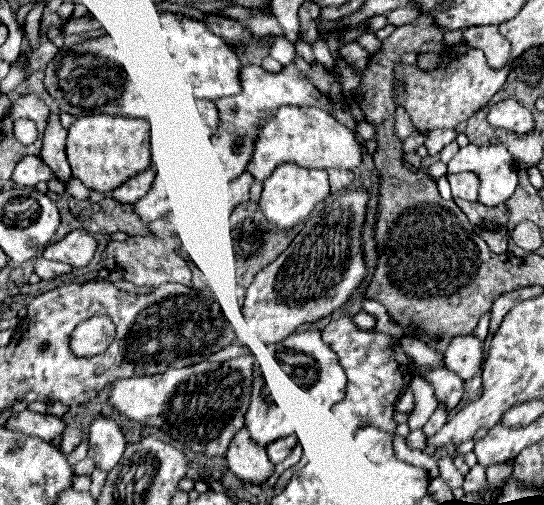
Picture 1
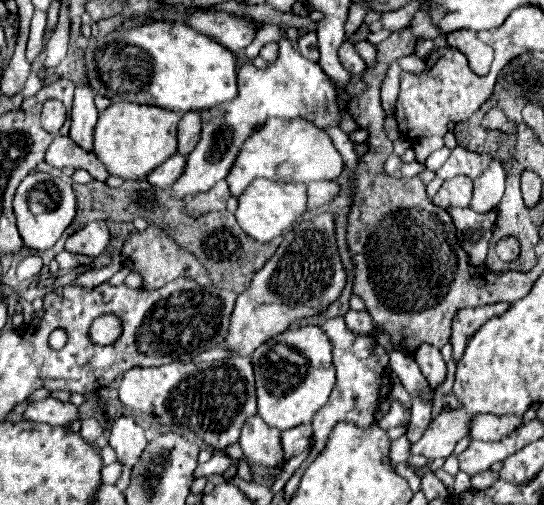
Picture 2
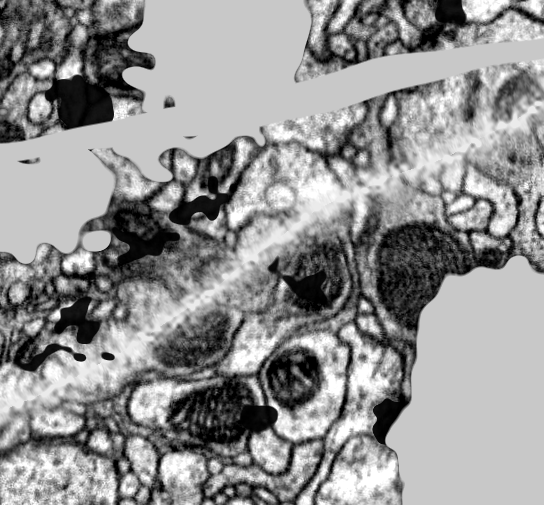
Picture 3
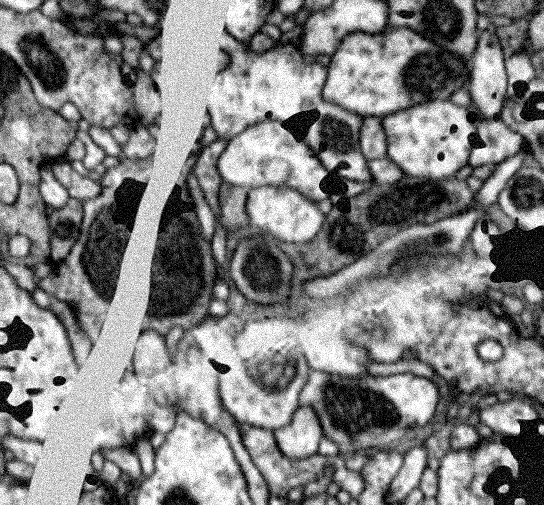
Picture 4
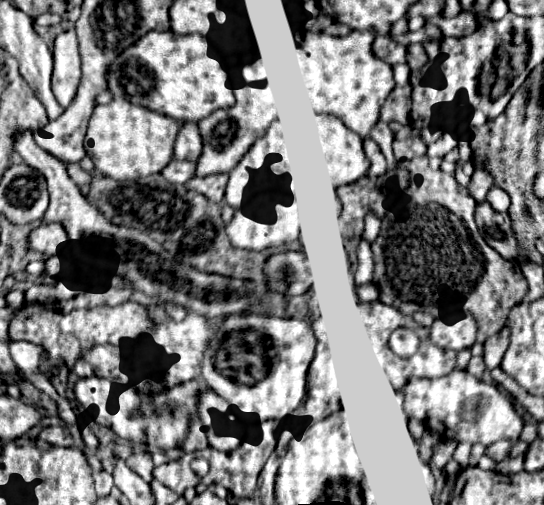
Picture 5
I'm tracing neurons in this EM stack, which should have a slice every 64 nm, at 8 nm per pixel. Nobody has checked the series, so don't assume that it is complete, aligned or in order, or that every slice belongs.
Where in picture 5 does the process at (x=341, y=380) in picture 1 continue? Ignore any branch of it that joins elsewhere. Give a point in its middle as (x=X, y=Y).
(x=256, y=364)

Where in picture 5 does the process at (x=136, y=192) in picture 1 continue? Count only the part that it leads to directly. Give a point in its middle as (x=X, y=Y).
(x=180, y=172)

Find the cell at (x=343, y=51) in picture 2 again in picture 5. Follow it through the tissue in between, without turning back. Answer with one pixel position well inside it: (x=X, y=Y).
(x=386, y=49)

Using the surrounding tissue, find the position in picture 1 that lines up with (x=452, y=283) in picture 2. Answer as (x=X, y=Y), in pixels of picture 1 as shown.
(x=480, y=269)

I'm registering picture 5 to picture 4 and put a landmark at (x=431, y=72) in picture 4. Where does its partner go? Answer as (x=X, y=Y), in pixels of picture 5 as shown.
(x=124, y=74)

